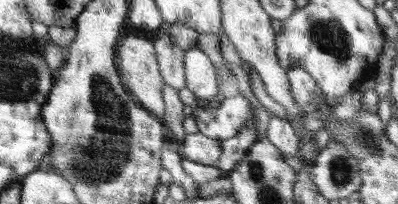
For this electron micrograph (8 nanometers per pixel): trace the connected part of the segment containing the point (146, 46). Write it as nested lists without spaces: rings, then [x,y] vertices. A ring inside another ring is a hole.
[[[127,36],[119,48],[119,75],[126,91],[153,116],[164,116],[162,89],[154,44],[137,36]]]

